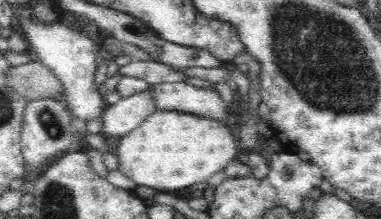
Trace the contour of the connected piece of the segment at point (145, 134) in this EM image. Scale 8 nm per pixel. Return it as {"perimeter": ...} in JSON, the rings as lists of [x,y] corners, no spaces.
{"perimeter":[[[178,111],[153,112],[133,131],[112,144],[112,152],[117,156],[117,169],[127,179],[137,187],[151,187],[161,192],[177,191],[207,181],[237,158],[240,150],[237,135],[233,135],[219,120]]]}

